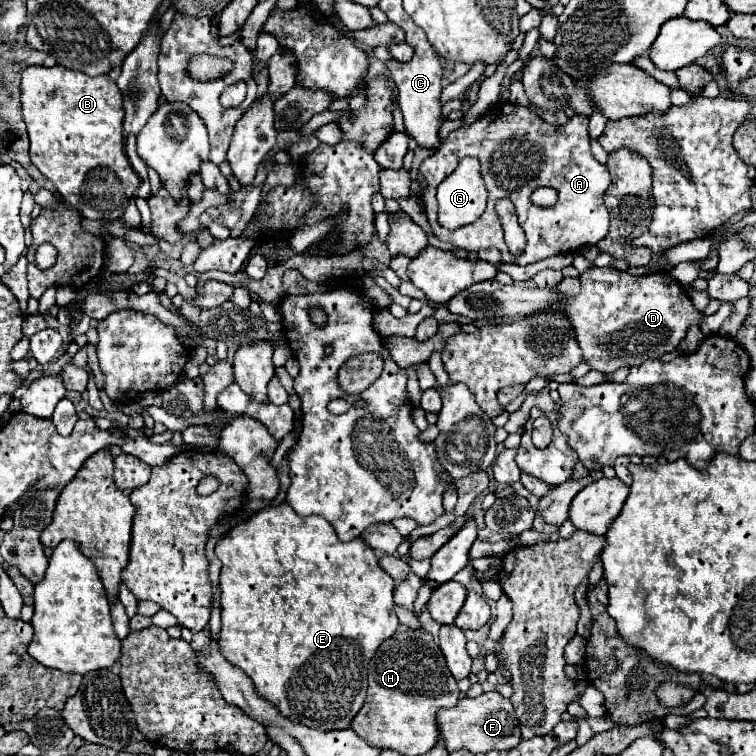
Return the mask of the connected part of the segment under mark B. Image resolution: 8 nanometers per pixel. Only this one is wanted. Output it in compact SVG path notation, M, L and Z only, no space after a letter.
M31 65L23 71L21 79L21 105L23 117L27 123L27 133L31 141L31 161L33 165L55 185L65 203L77 209L87 219L111 221L121 217L127 207L127 201L135 195L139 187L139 175L133 171L125 149L123 149L123 105L117 83L107 77L89 77L85 73L53 65Z

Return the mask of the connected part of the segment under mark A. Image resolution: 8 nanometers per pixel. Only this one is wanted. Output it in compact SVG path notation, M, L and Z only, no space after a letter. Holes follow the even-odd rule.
M501 103L501 113L487 111L475 123L463 125L461 129L449 133L441 149L435 155L427 157L419 167L419 173L425 179L423 205L433 235L439 241L453 243L455 247L461 247L465 251L495 247L501 251L501 261L517 265L531 265L553 255L573 253L585 245L597 245L609 229L609 211L603 203L603 193L611 185L611 175L609 169L591 155L587 125L589 119L585 115L573 115L567 125L555 127L545 123L535 111L527 107ZM463 157L479 159L489 199L483 217L479 217L471 225L465 225L463 229L449 231L443 229L437 221L435 189ZM541 185L557 189L559 199L553 207L539 209L529 203L529 191L535 191ZM503 197L513 199L519 213L519 225L525 229L527 235L525 249L519 255L509 253L503 241L503 229L499 227L499 217L495 213L495 203Z

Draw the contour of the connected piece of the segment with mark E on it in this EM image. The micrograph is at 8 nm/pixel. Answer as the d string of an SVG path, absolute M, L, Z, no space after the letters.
M287 501L281 505L267 505L253 513L249 519L241 521L225 537L221 537L215 545L215 555L223 563L221 569L221 633L219 633L219 647L223 649L223 657L243 669L247 677L255 683L255 689L261 697L269 699L285 717L291 717L297 723L309 725L309 727L319 727L323 731L331 729L347 729L351 719L357 715L365 701L367 693L367 663L371 655L377 651L377 647L389 639L399 621L397 615L393 615L393 581L391 577L379 567L379 561L373 553L373 549L365 543L363 537L355 537L349 543L343 543L337 539L335 529L323 519L323 517L299 517Z

